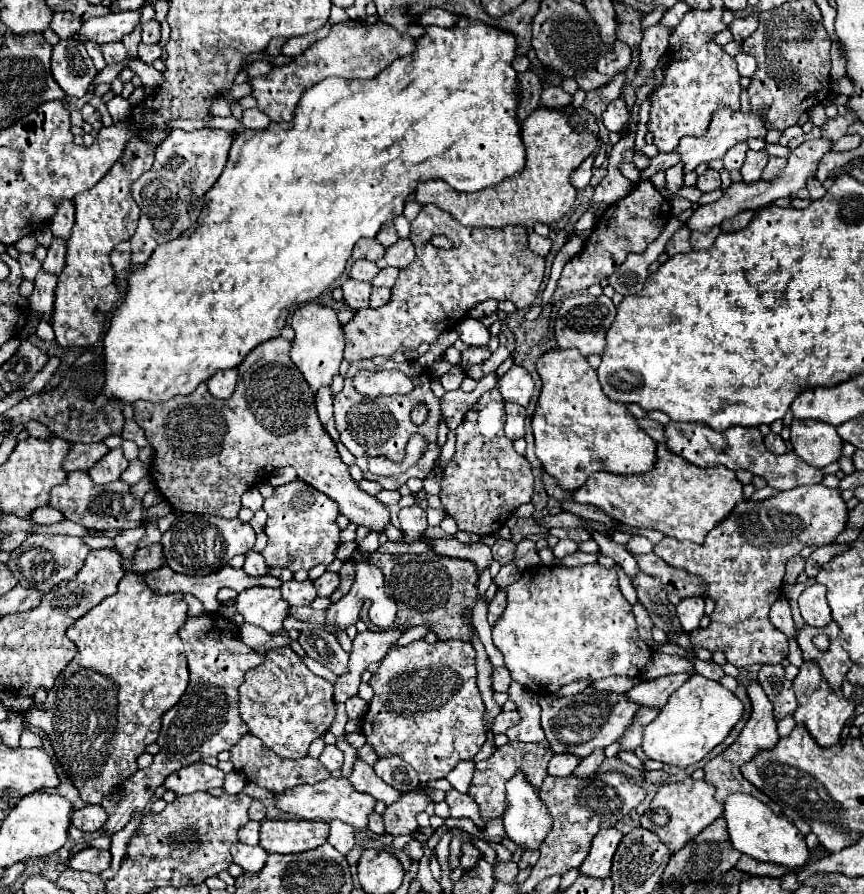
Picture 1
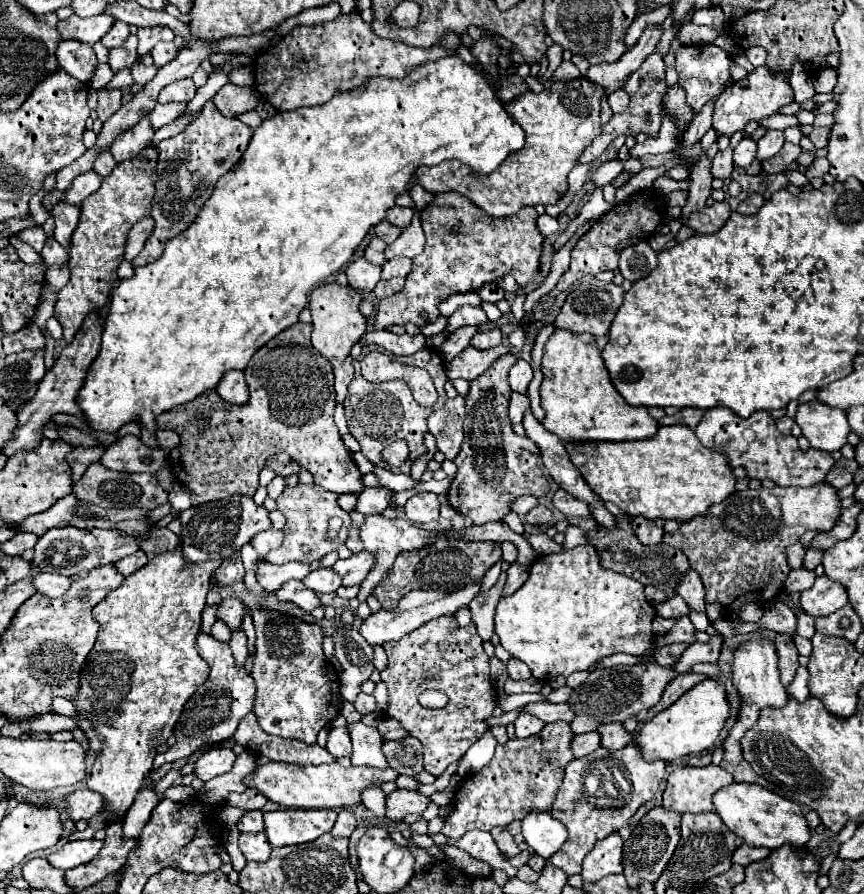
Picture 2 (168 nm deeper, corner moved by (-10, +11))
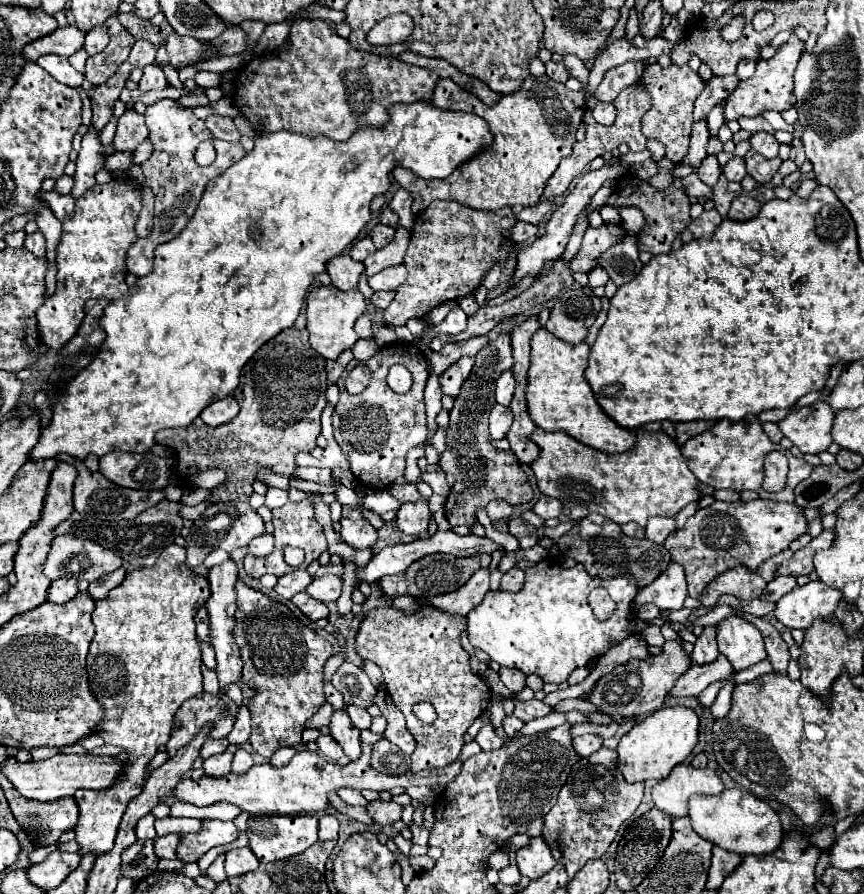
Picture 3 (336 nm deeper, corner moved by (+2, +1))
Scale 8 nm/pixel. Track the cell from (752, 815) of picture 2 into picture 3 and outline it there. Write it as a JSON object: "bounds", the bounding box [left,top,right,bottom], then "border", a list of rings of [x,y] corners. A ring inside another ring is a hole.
{"bounds":[689,788,783,856],"border":[[[739,788],[723,790],[717,796],[691,796],[689,800],[689,818],[693,830],[705,840],[721,846],[729,852],[747,856],[747,854],[769,854],[783,842],[783,826],[779,814],[761,798],[747,794]]]}

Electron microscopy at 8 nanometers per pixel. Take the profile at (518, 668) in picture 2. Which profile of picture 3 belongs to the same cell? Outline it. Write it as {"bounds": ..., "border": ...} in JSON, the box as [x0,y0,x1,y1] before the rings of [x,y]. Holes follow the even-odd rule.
{"bounds":[499,668,525,692],"border":[[[501,668],[499,670],[499,676],[501,676],[501,682],[511,690],[511,692],[521,692],[525,688],[525,674],[515,670],[515,668]]]}

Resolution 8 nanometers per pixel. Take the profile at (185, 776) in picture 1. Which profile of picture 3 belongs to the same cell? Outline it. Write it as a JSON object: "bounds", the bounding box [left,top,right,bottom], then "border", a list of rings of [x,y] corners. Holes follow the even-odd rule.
{"bounds":[203,752,233,778],"border":[[[223,752],[223,754],[215,754],[207,760],[203,760],[203,772],[209,778],[223,778],[231,772],[231,758],[233,754]]]}

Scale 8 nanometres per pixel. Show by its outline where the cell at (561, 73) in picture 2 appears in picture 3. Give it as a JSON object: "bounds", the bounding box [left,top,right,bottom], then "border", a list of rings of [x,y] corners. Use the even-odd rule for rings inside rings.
{"bounds":[547,62,569,82],"border":[[[547,62],[547,74],[557,80],[557,82],[565,82],[569,78],[569,72],[565,68],[565,64],[555,64],[555,62]]]}

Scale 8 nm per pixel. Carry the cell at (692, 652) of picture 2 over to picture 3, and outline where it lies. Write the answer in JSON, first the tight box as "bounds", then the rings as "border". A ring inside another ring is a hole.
{"bounds":[691,626,719,664],"border":[[[705,626],[701,636],[695,642],[695,650],[691,652],[691,664],[711,664],[719,656],[717,640],[715,640],[715,626]]]}

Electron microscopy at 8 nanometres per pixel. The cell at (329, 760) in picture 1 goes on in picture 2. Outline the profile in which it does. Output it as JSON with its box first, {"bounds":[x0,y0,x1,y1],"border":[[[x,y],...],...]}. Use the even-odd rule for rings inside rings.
{"bounds":[327,728,351,756],"border":[[[331,728],[327,738],[327,750],[335,756],[349,756],[351,754],[351,738],[347,734],[347,728]]]}

